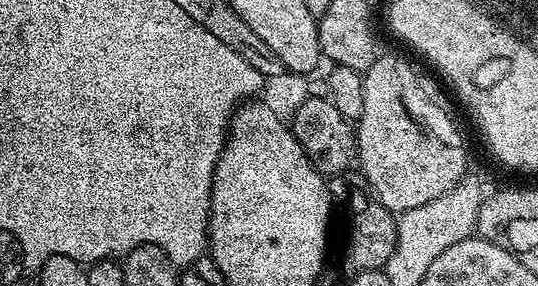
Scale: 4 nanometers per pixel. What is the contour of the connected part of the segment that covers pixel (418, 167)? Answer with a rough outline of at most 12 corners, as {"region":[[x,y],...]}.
{"region":[[400,55],[363,73],[356,163],[400,214],[466,179],[466,137],[409,112]]}

